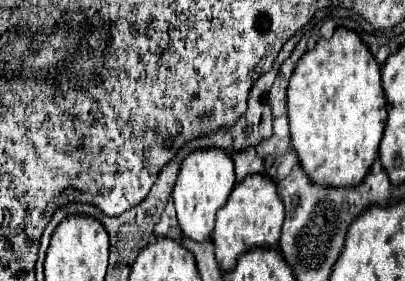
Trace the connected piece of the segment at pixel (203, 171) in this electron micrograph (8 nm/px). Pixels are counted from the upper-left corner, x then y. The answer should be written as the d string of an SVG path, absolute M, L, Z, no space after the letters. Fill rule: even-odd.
M217 148L191 152L181 164L175 190L173 190L177 220L183 234L187 234L195 242L209 240L215 226L215 214L227 202L233 186L235 186L235 168L227 152Z

